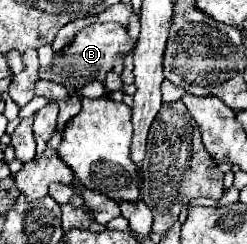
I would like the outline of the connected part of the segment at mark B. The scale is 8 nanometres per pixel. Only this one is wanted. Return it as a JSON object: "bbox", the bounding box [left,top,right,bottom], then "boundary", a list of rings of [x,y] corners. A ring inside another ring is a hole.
{"bbox":[40,23,134,91],"boundary":[[[94,23],[84,27],[82,31],[76,33],[70,45],[66,45],[62,51],[54,53],[52,65],[48,69],[40,69],[40,79],[50,79],[54,83],[60,83],[62,87],[70,91],[78,91],[80,87],[88,85],[90,81],[104,81],[106,73],[112,69],[112,63],[116,55],[126,55],[134,49],[132,39],[128,37],[126,29],[120,27],[118,23]]]}

